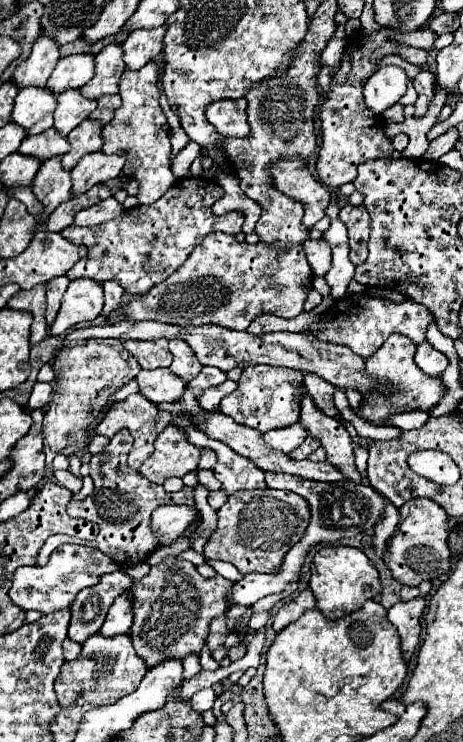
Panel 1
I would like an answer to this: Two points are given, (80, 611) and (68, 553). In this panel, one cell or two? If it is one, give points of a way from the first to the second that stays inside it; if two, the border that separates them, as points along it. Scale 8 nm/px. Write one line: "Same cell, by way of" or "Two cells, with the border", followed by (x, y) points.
Two cells, with the border (70, 608), (75, 596), (81, 590), (92, 588), (95, 584), (98, 584), (101, 576), (122, 569)

